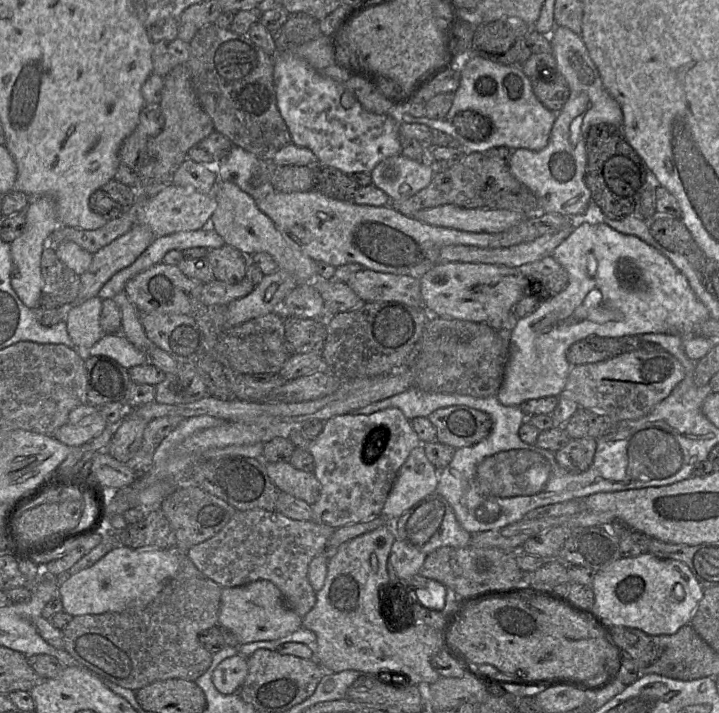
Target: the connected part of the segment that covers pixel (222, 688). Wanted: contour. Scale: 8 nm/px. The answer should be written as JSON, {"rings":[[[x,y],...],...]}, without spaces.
{"rings":[[[238,652],[217,665],[213,671],[212,681],[222,694],[232,694],[239,690],[247,673],[247,658]]]}

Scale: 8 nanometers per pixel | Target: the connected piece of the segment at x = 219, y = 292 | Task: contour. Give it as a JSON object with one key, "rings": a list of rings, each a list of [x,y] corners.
{"rings":[[[244,279],[237,284],[228,284],[214,280],[201,285],[199,303],[201,305],[227,305],[230,302],[250,294],[255,285]]]}

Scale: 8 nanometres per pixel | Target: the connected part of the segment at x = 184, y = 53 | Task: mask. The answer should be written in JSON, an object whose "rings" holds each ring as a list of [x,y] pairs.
{"rings":[[[178,37],[154,43],[152,52],[152,73],[166,76],[175,66],[186,63],[190,56],[190,43]]]}

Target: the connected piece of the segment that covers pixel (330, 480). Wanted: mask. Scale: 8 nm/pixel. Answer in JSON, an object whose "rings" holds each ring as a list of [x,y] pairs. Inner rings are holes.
{"rings":[[[386,408],[368,415],[348,413],[325,421],[323,431],[310,442],[308,448],[314,458],[313,474],[321,484],[320,496],[312,505],[312,521],[337,529],[381,515],[400,468],[410,452],[420,444],[411,421],[399,408]]]}

